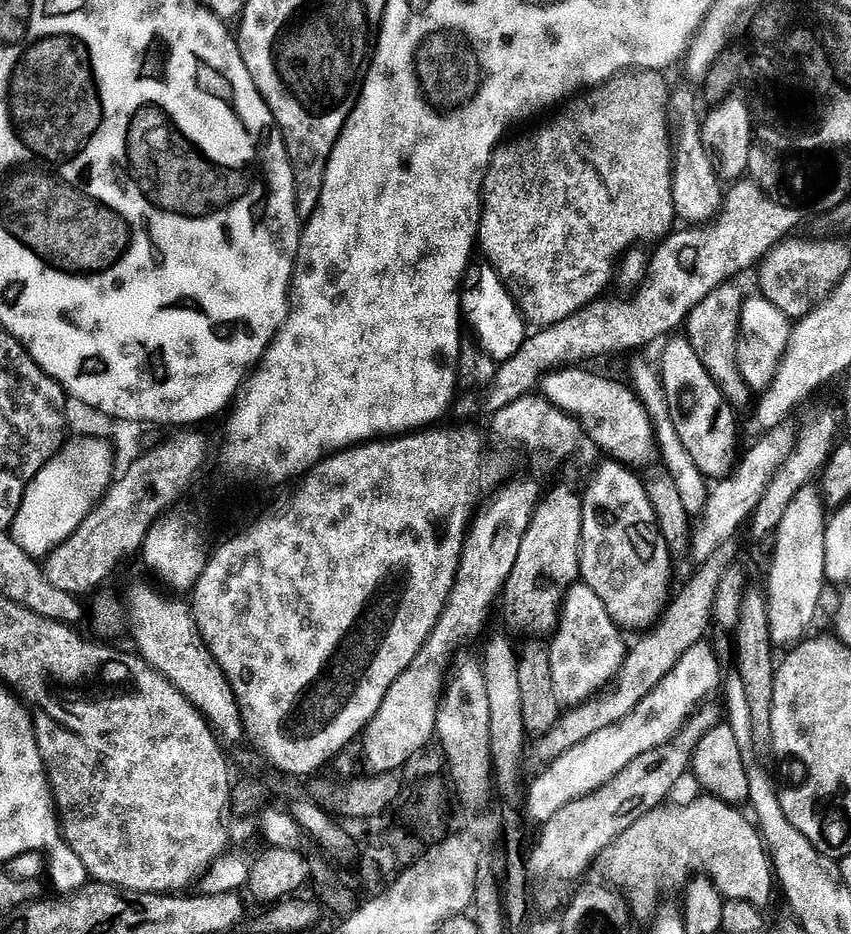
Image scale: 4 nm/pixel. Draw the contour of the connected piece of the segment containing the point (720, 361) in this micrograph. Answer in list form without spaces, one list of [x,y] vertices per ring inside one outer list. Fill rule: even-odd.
[[[729,282],[715,288],[707,298],[698,302],[686,321],[686,339],[697,352],[702,366],[720,388],[726,404],[733,410],[751,409],[754,393],[742,378],[738,366],[738,342],[740,341],[740,311],[744,308],[746,293],[740,282]]]

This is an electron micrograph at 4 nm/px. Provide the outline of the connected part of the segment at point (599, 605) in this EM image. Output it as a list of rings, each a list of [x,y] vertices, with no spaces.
[[[587,590],[581,592],[573,591],[565,595],[560,609],[559,627],[562,631],[559,633],[560,640],[553,642],[552,646],[547,649],[550,664],[550,674],[553,675],[553,688],[557,702],[568,710],[576,710],[587,705],[608,683],[615,681],[621,674],[626,657],[626,643],[620,637],[620,632],[616,629],[616,624],[612,621],[613,613],[598,598],[598,594]]]

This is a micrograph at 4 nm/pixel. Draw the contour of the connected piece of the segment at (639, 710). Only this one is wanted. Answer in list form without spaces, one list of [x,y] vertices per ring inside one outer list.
[[[701,642],[690,650],[686,650],[686,654],[682,654],[682,658],[676,663],[674,670],[670,670],[670,674],[666,674],[663,682],[650,694],[646,694],[646,698],[642,698],[642,702],[638,702],[638,706],[629,716],[623,716],[622,719],[613,722],[604,729],[590,734],[588,739],[582,741],[581,744],[574,745],[572,749],[567,749],[565,753],[553,759],[547,765],[549,766],[548,770],[533,782],[532,789],[529,792],[527,789],[527,815],[533,821],[538,816],[554,818],[554,814],[558,814],[558,810],[562,810],[562,806],[575,805],[577,800],[583,796],[588,796],[589,793],[601,788],[610,778],[617,776],[634,758],[638,758],[662,744],[667,744],[679,732],[696,708],[709,697],[707,695],[715,690],[716,683],[720,680],[720,668],[716,665],[716,656],[706,645],[707,643]]]

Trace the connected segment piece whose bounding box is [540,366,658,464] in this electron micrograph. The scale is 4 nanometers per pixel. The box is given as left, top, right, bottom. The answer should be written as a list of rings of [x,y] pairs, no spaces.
[[[569,366],[546,375],[540,388],[552,405],[579,421],[587,441],[604,451],[611,461],[633,464],[655,457],[658,449],[654,425],[643,401],[631,387],[590,374],[586,368]]]

